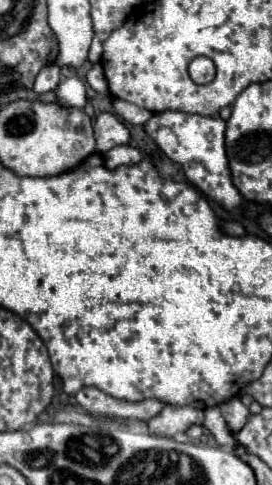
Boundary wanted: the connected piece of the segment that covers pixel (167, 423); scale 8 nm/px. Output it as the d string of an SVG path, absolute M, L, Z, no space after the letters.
M164 405L164 409L148 421L148 431L152 435L162 437L174 437L178 433L186 433L190 425L202 425L204 423L204 411L194 407L174 407Z

